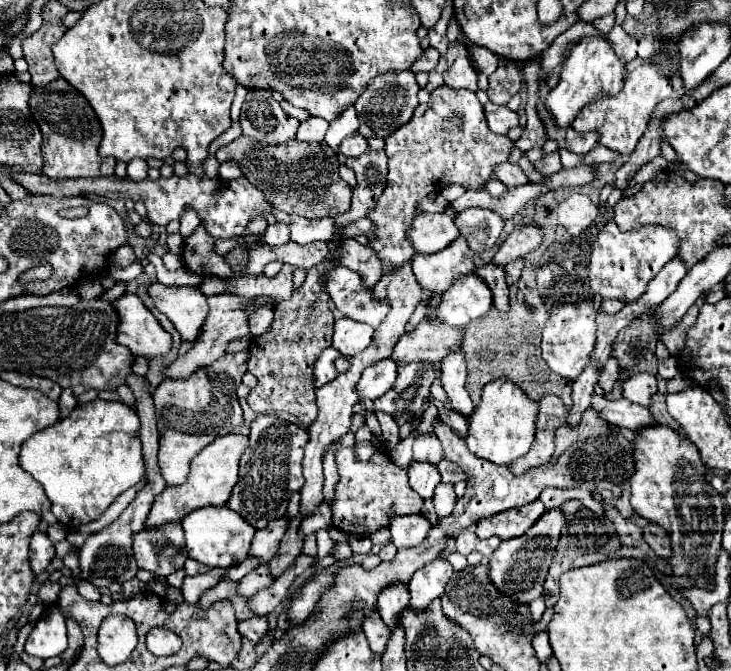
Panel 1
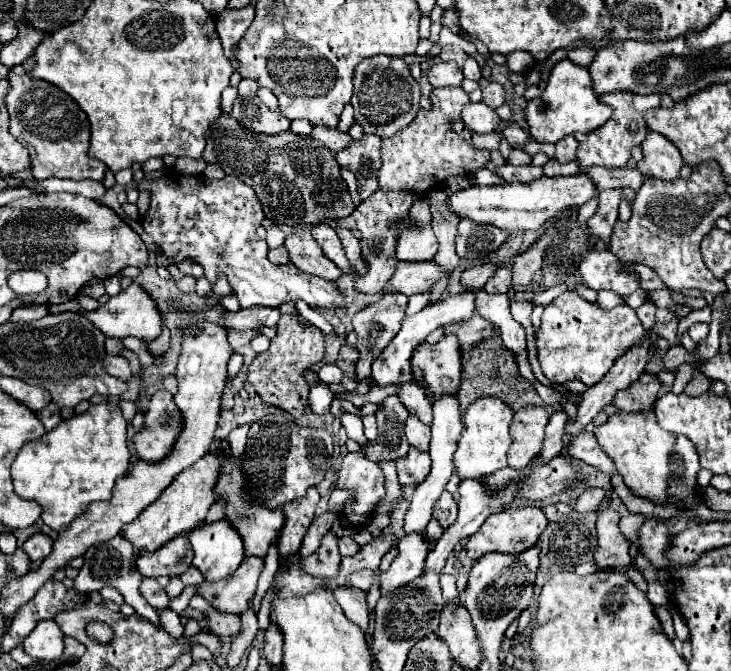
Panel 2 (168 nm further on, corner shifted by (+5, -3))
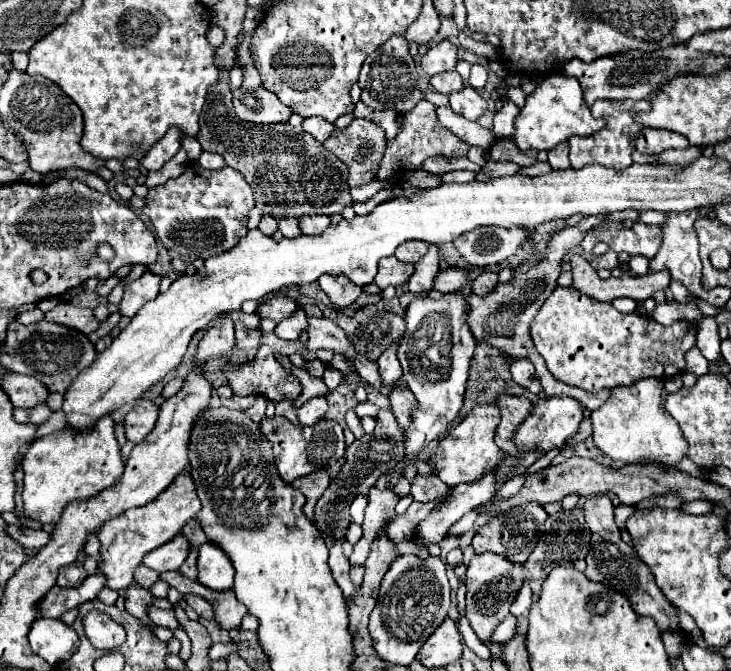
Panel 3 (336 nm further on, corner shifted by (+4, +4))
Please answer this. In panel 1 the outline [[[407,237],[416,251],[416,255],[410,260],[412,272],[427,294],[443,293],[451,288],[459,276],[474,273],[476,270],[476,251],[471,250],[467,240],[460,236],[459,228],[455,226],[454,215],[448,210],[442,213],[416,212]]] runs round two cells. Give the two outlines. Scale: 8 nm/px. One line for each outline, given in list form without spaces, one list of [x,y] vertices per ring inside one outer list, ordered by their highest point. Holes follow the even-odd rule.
[[[448,210],[442,213],[416,212],[407,237],[416,254],[430,256],[443,252],[452,241],[460,237],[460,231],[455,226],[454,215]]]
[[[460,236],[443,249],[443,252],[433,253],[430,256],[424,254],[413,255],[410,263],[412,272],[419,280],[419,284],[421,284],[425,293],[443,293],[451,288],[451,285],[454,284],[455,280],[458,280],[459,276],[475,272],[475,255],[476,251],[471,250],[467,240]]]

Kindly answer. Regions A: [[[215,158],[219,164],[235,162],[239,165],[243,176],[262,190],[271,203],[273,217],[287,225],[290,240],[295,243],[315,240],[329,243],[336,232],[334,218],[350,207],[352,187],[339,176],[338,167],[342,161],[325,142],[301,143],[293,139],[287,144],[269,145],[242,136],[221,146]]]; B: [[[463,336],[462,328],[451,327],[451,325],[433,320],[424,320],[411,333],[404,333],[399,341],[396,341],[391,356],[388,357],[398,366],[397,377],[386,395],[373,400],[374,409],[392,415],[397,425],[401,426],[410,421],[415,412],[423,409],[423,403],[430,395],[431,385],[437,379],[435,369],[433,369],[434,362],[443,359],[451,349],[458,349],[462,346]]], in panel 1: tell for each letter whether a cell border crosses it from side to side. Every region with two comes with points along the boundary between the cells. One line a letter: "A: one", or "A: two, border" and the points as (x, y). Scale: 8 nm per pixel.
A: two, border (272, 207), (274, 206), (287, 213), (301, 214), (312, 219), (321, 217), (333, 218)
B: two, border (433, 362), (424, 359), (398, 366)

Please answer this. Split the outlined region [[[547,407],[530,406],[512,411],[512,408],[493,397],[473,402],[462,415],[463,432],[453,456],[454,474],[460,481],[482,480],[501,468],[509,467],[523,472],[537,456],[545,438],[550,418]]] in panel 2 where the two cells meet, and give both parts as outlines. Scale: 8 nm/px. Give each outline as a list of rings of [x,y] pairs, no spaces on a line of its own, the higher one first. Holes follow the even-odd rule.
[[[484,397],[473,402],[462,415],[463,432],[453,456],[454,474],[460,481],[482,480],[507,467],[508,450],[511,446],[510,426],[515,411],[493,397]]]
[[[530,406],[518,409],[510,426],[511,446],[507,467],[523,472],[537,456],[545,438],[550,418],[547,407]]]

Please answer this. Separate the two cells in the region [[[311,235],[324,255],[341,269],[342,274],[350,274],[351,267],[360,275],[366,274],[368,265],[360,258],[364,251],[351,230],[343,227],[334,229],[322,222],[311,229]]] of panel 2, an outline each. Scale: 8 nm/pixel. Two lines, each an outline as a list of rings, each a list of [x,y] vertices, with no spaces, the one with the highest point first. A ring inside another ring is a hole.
[[[322,222],[311,229],[311,235],[324,255],[341,269],[342,274],[348,275],[351,273],[351,263],[344,253],[345,250],[342,248],[343,245],[340,243],[334,228]]]
[[[343,227],[335,229],[336,235],[339,237],[342,248],[345,250],[346,257],[350,261],[351,267],[355,268],[360,275],[366,274],[368,265],[362,262],[360,256],[364,253],[360,241],[353,235],[351,230]]]

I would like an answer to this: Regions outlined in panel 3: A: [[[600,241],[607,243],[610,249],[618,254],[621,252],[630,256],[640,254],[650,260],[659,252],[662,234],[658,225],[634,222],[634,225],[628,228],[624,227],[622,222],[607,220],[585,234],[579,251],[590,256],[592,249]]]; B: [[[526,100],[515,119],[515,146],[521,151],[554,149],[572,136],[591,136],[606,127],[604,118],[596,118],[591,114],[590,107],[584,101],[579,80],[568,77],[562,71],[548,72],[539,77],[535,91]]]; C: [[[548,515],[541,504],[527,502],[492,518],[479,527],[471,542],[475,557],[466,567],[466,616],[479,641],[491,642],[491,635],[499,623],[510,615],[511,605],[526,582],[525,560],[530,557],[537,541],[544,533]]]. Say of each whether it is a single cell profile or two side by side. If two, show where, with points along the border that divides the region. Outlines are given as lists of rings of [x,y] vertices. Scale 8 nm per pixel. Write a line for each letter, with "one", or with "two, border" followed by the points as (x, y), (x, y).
A: one
B: one
C: two, border (475, 554), (486, 551), (494, 552), (516, 563), (523, 564)

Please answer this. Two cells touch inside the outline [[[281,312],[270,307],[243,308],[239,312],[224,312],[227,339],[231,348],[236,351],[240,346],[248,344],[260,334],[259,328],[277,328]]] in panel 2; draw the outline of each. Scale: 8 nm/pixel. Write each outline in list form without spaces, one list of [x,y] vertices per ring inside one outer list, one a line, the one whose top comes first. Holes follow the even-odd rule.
[[[270,307],[243,308],[239,312],[224,312],[226,329],[250,331],[267,326],[277,328],[281,312],[279,309]]]
[[[229,329],[227,331],[227,339],[230,343],[231,348],[236,351],[240,346],[244,346],[244,344],[248,344],[253,338],[256,338],[260,332],[258,329],[252,329],[250,331],[240,331],[235,329]]]

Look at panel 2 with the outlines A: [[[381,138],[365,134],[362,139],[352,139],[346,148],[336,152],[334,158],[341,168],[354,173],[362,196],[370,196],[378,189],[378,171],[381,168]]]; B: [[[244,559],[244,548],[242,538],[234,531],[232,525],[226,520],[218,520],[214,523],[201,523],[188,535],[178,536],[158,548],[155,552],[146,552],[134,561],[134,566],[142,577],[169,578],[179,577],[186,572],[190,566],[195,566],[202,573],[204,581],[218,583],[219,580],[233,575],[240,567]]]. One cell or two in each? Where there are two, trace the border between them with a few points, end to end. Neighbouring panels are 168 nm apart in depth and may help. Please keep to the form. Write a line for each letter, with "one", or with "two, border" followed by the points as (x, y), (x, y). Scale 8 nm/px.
A: one
B: two, border (188, 535), (187, 537), (194, 553), (191, 562), (193, 565)

